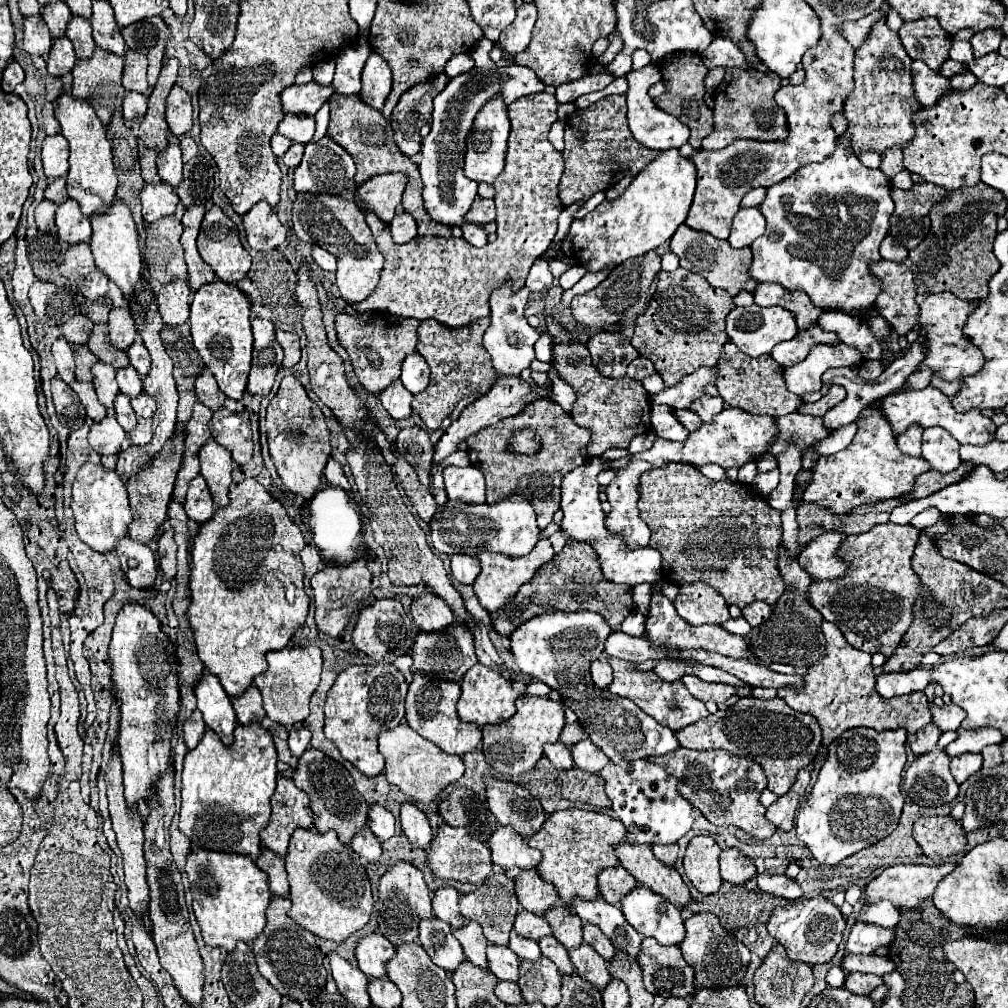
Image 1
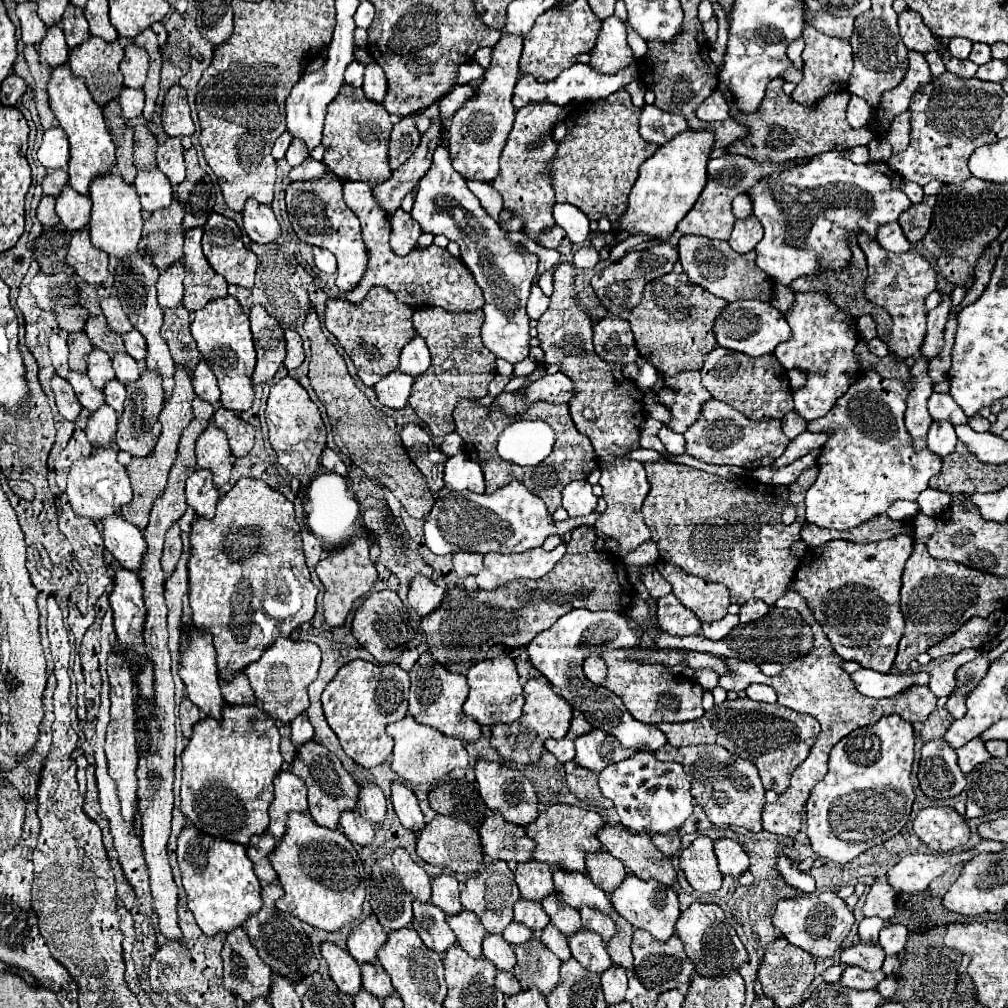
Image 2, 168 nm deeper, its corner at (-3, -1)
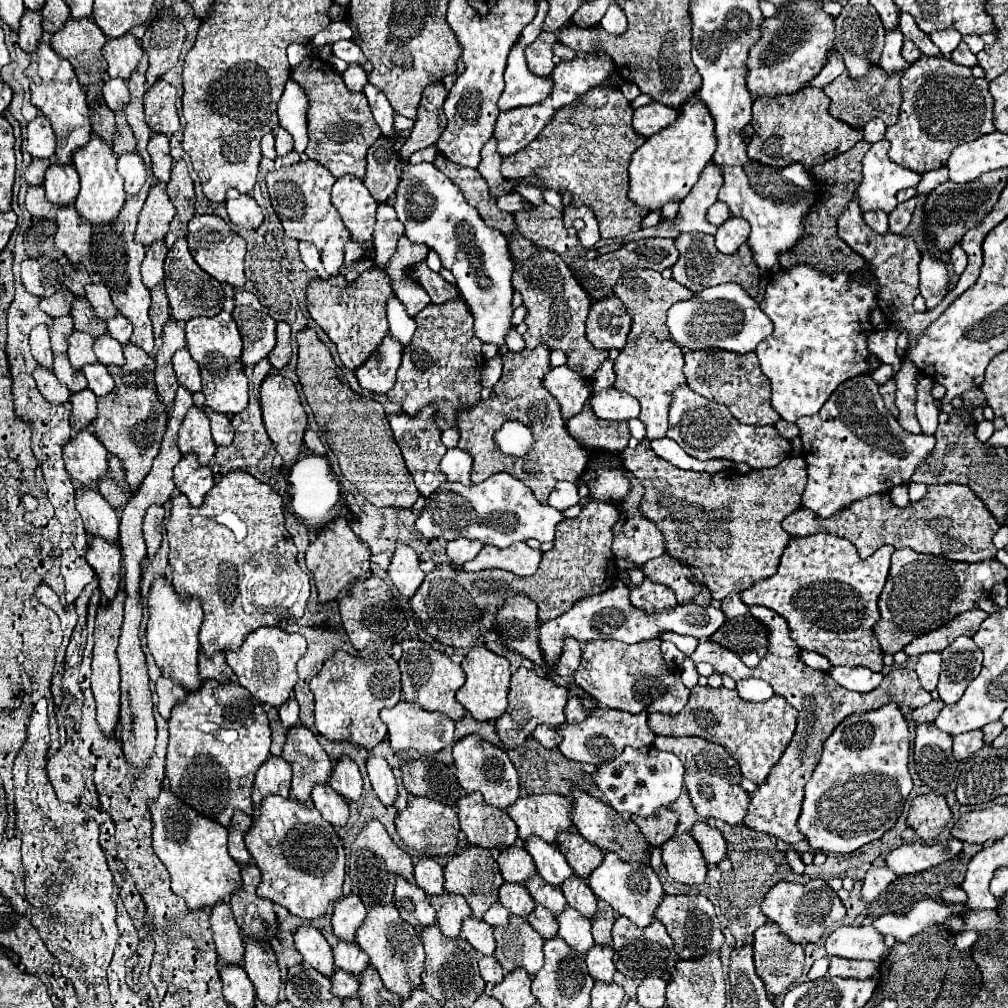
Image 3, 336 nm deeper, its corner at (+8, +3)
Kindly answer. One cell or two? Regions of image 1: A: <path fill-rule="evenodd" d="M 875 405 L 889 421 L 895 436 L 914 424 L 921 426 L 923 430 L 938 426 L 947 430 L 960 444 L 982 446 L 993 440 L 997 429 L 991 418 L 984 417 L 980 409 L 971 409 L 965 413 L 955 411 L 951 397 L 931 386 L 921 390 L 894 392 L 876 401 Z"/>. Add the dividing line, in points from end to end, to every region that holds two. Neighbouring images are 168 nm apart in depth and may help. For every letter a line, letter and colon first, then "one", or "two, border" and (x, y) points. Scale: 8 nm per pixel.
A: one

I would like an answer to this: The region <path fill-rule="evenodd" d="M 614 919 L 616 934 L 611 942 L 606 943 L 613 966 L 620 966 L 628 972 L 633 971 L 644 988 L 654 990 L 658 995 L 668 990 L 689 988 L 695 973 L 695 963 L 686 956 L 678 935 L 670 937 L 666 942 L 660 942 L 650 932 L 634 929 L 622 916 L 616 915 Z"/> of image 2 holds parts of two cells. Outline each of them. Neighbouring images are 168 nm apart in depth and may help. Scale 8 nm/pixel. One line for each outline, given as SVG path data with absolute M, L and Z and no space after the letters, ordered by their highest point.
M616 915L614 919L616 934L612 937L611 942L606 943L607 951L613 966L620 966L621 969L631 972L634 970L631 945L635 929L622 916Z
M635 929L632 936L632 954L634 956L633 974L644 988L662 994L677 988L689 988L692 975L695 973L695 963L685 954L683 944L678 935L666 942L660 942L650 932Z

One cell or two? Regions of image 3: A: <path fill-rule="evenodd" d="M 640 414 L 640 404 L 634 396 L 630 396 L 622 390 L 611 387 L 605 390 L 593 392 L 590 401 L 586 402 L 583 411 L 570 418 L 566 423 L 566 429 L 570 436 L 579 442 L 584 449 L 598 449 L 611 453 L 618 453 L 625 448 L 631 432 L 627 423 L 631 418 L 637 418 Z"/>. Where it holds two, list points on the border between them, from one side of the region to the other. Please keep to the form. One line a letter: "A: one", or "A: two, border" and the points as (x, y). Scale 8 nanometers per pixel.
A: two, border (590, 401), (590, 409), (598, 417), (626, 422)

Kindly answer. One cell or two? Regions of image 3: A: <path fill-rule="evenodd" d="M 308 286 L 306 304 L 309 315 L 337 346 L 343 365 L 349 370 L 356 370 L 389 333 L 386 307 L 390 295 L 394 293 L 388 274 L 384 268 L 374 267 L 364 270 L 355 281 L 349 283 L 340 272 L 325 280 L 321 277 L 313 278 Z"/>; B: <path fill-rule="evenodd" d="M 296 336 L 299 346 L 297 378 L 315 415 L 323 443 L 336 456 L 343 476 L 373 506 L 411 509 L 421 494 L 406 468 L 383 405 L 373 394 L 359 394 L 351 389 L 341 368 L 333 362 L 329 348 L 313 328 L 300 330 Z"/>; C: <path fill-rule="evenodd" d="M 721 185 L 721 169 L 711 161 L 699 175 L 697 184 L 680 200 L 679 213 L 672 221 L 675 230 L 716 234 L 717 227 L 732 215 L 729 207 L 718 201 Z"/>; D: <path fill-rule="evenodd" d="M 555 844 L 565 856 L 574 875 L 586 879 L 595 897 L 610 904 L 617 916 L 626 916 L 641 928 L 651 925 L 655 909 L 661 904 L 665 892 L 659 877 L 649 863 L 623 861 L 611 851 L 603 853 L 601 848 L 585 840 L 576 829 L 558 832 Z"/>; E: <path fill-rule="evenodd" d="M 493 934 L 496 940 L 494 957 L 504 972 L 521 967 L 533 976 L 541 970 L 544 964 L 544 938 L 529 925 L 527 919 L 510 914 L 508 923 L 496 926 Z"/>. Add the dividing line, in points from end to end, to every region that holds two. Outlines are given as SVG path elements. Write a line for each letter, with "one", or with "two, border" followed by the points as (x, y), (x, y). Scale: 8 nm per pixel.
A: one
B: one
C: two, border (717, 201), (705, 211), (706, 219), (716, 227)
D: two, border (604, 853), (600, 863), (585, 878)
E: one

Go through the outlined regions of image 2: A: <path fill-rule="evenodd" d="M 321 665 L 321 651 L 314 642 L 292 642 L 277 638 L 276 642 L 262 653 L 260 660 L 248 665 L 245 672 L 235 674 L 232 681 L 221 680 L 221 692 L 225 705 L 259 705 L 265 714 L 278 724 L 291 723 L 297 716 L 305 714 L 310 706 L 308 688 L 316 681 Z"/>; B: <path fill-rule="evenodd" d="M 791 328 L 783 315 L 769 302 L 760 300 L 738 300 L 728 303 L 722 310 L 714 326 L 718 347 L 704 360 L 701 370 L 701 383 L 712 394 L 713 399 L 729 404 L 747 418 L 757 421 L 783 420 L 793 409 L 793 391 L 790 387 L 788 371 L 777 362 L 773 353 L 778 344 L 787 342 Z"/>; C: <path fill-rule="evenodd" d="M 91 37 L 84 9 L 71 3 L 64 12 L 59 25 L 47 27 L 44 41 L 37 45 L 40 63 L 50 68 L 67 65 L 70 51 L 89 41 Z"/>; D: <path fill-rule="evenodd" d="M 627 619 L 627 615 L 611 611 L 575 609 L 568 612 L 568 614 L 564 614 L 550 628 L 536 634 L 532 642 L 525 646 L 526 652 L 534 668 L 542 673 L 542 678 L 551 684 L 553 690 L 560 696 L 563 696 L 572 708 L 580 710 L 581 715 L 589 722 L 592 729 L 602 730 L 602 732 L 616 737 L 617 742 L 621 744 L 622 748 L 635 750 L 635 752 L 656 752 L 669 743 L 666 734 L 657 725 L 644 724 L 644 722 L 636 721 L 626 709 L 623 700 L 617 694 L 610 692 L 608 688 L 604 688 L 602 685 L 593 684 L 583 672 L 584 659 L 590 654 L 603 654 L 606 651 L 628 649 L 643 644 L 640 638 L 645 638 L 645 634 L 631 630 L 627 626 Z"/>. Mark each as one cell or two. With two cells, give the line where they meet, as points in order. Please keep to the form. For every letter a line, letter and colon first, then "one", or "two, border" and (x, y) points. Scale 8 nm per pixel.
A: two, border (245, 672), (249, 686), (258, 703)
B: two, border (718, 347), (735, 349), (753, 356), (773, 353)
C: two, border (60, 24), (65, 44), (70, 50)
D: one

